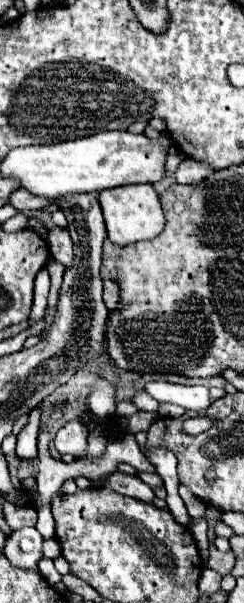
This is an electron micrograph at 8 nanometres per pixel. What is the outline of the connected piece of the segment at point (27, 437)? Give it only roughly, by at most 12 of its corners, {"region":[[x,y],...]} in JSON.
{"region":[[36,406],[18,434],[16,454],[22,460],[38,456],[42,406]]}

